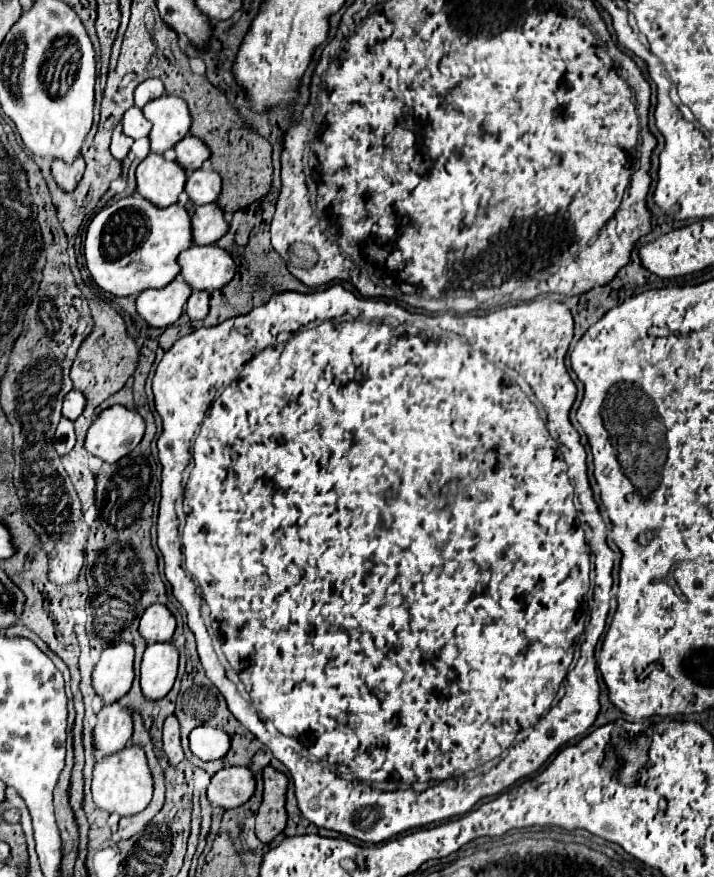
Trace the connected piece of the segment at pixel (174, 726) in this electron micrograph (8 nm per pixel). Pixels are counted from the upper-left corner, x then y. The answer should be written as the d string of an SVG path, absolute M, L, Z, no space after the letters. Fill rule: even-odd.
M172 714L164 720L164 752L170 760L170 764L178 764L184 760L184 750L182 750L182 744L180 744L180 724L178 724L178 718Z

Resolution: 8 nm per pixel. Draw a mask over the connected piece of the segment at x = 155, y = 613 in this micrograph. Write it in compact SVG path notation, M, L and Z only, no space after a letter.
M152 604L140 618L140 634L146 642L170 642L174 628L176 620L164 604Z

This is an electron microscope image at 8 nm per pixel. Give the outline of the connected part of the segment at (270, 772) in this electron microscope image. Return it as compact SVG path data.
M270 766L264 768L264 800L256 814L256 836L264 844L286 828L286 790L288 778Z

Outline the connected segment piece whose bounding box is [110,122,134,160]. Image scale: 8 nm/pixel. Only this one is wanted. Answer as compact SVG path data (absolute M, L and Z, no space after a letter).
M118 122L116 128L114 128L114 134L112 134L112 146L110 146L112 156L114 156L116 160L124 160L124 156L128 154L132 142L134 142L134 140L132 140L130 136L124 136L124 132L122 132L122 128L120 128L120 122Z

